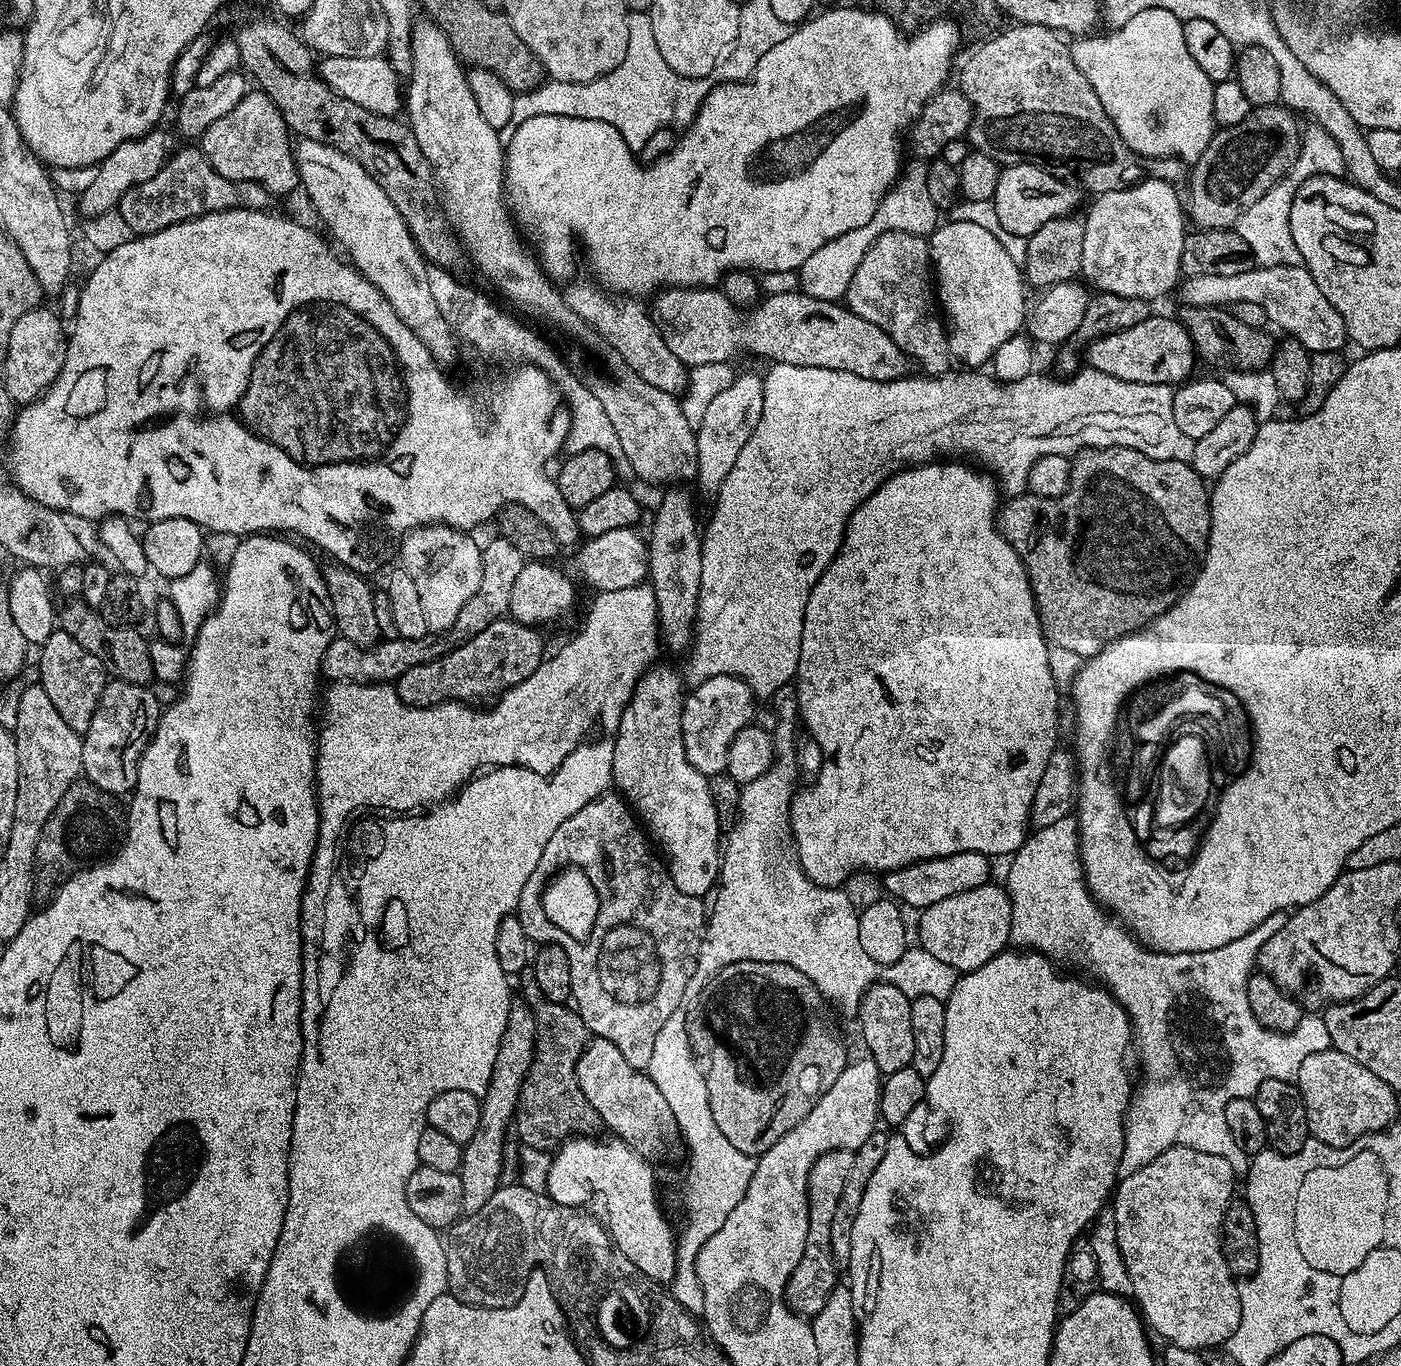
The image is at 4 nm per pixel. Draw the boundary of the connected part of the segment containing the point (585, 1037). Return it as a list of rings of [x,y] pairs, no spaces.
[[[531,970],[525,971],[522,979],[523,999],[532,1009],[536,1023],[536,1053],[520,1087],[514,1132],[520,1135],[519,1143],[523,1147],[548,1152],[559,1148],[566,1140],[591,1137],[595,1133],[592,1131],[601,1127],[598,1114],[594,1106],[586,1102],[586,1094],[582,1094],[582,1086],[578,1086],[576,1077],[576,1063],[588,1045],[590,1033],[575,1007],[555,1004],[541,996]]]

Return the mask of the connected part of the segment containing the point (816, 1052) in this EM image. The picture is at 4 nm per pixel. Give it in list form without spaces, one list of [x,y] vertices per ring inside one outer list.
[[[743,960],[723,968],[687,1005],[686,1034],[704,1072],[710,1094],[710,1114],[714,1114],[714,1122],[718,1122],[722,1138],[726,1138],[734,1150],[757,1158],[770,1150],[782,1134],[790,1134],[790,1130],[810,1114],[820,1093],[831,1086],[850,1062],[843,1042],[828,1029],[820,1004],[820,992],[802,970],[778,962]]]

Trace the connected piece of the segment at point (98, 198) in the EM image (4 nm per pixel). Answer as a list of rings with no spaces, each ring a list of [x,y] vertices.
[[[157,126],[144,136],[127,140],[122,146],[118,146],[118,150],[114,150],[107,158],[101,160],[95,171],[91,173],[92,181],[85,186],[84,193],[80,196],[81,217],[87,218],[113,211],[127,191],[158,174],[178,144],[177,137],[169,132],[164,126]]]

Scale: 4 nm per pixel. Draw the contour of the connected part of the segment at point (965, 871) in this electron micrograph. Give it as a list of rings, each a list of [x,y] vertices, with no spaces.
[[[977,852],[950,854],[933,860],[919,860],[905,868],[883,873],[884,888],[892,900],[901,905],[923,910],[934,906],[934,902],[942,902],[942,898],[950,898],[954,894],[966,894],[966,890],[978,890],[989,883],[992,876],[993,861]]]

